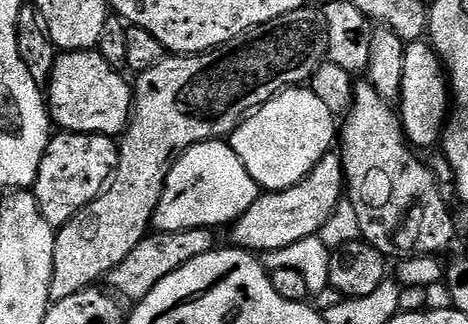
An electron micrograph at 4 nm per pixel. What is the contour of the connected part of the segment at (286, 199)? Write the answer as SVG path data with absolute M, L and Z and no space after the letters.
M329 152L302 181L285 190L270 190L261 193L242 217L231 223L233 247L249 252L281 250L298 240L315 238L320 229L332 218L346 194L344 165L339 153Z

